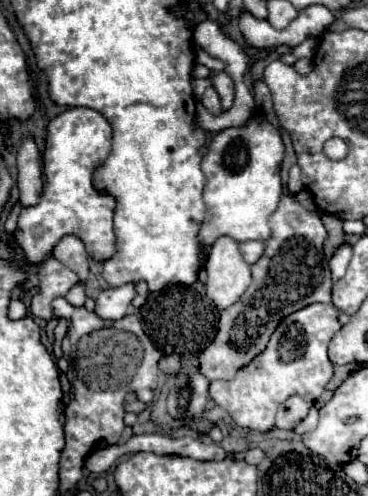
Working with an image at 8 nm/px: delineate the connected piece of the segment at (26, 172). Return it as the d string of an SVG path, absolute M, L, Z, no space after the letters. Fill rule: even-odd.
M25 139L17 153L17 185L19 185L19 201L21 205L29 207L35 205L43 195L43 173L41 173L41 161L39 151L33 143L33 139Z

